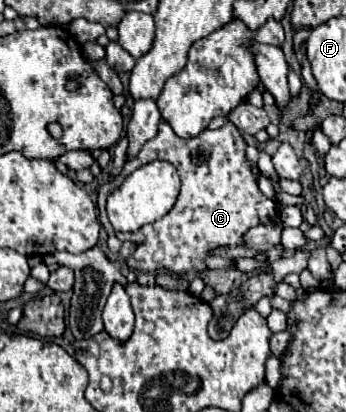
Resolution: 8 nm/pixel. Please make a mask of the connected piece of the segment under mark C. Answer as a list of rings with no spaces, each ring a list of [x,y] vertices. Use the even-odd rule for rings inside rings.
[[[162,121],[160,131],[154,139],[150,139],[142,153],[138,153],[136,159],[126,161],[124,169],[118,177],[110,179],[106,185],[98,191],[98,211],[100,211],[100,223],[104,225],[108,235],[116,235],[120,241],[134,241],[138,243],[138,249],[128,259],[130,269],[136,271],[156,271],[156,269],[168,269],[174,273],[188,273],[188,271],[202,271],[204,257],[210,249],[218,245],[240,245],[242,235],[258,225],[264,223],[268,217],[278,213],[278,205],[272,203],[268,197],[264,197],[258,189],[258,181],[252,175],[250,163],[246,159],[246,147],[248,143],[240,135],[234,123],[226,123],[224,127],[210,131],[204,129],[198,137],[192,139],[180,139],[172,127]],[[166,159],[170,161],[182,179],[182,189],[178,195],[178,201],[174,207],[158,221],[140,227],[132,233],[118,233],[112,229],[108,217],[106,217],[106,199],[108,195],[122,185],[122,181],[142,165]]]

